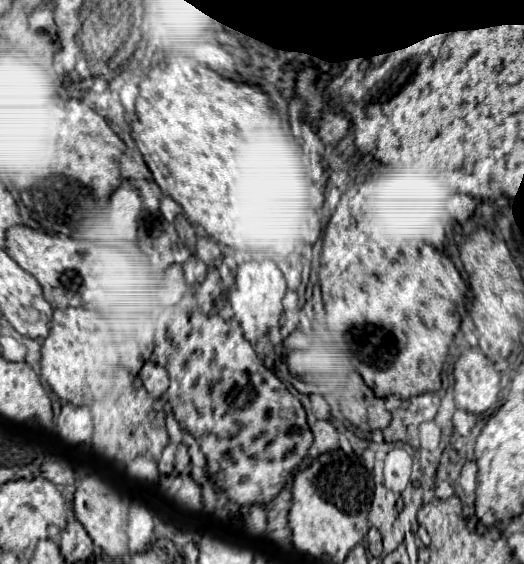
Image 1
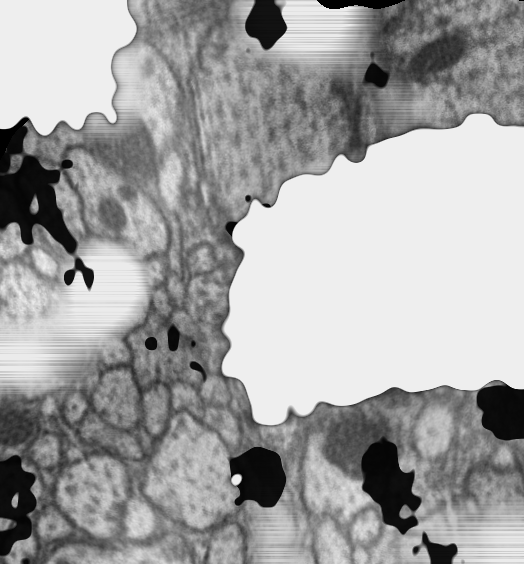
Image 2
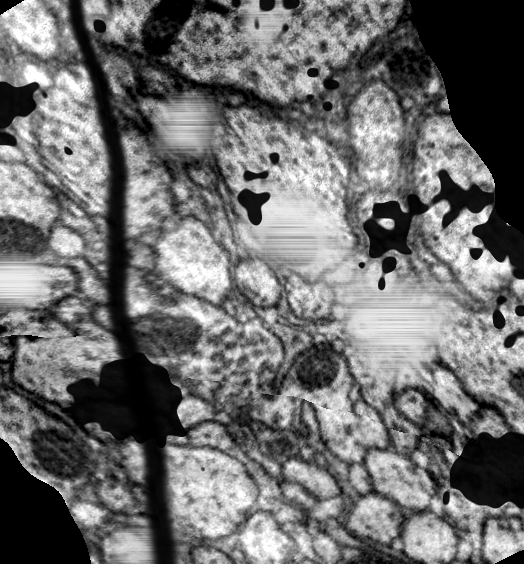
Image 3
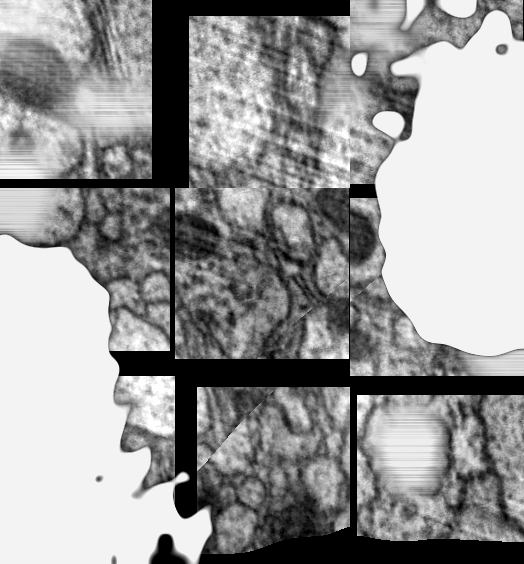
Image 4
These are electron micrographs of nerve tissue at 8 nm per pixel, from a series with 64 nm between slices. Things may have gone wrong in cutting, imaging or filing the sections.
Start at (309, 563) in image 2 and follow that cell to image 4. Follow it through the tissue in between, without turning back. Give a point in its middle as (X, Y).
(323, 480)

